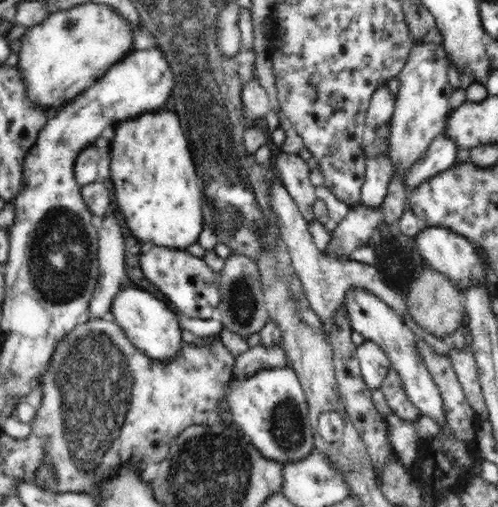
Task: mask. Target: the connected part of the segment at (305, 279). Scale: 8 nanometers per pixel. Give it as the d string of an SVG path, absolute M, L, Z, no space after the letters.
M270 179L273 182L270 187L270 204L274 214L276 215L279 233L287 246L291 263L296 271L296 275L302 281L302 288L306 293L308 306L314 311L323 326L329 326L335 312L343 304L344 294L350 288L361 288L366 292L375 294L381 298L388 306L390 306L399 315L408 314L408 306L404 298L390 289L383 281L378 269L375 265L364 263L363 261L355 261L354 259L346 259L340 261L330 258L315 245L312 235L308 231L308 223L304 220L298 205L289 196L286 188L279 179Z

